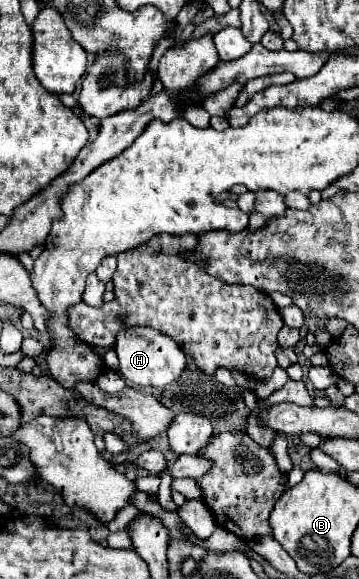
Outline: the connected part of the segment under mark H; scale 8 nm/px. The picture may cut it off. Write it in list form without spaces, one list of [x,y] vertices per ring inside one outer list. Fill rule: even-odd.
[[[129,326],[119,330],[115,340],[115,352],[119,358],[119,372],[131,386],[139,388],[147,386],[163,388],[167,384],[173,384],[175,380],[181,378],[187,366],[187,356],[183,354],[183,350],[167,334],[151,326]]]

